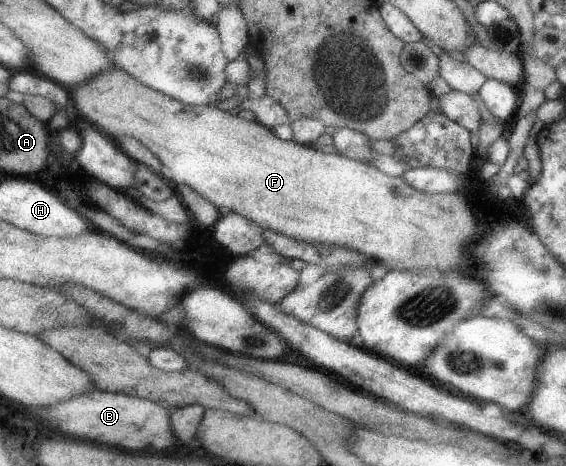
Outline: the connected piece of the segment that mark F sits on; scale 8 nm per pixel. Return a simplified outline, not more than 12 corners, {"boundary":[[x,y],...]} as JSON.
{"boundary":[[118,66],[70,89],[219,209],[468,270],[466,200],[189,105]]}

